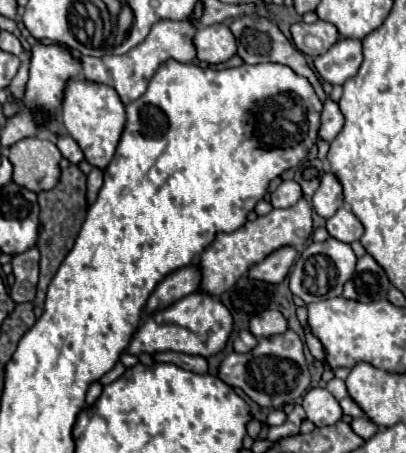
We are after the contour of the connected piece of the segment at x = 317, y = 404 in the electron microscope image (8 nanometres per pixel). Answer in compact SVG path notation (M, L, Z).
M322 387L310 389L304 395L302 407L308 415L308 419L316 425L316 427L326 427L326 425L334 425L342 419L342 407L340 403L332 397L332 393L328 393Z

